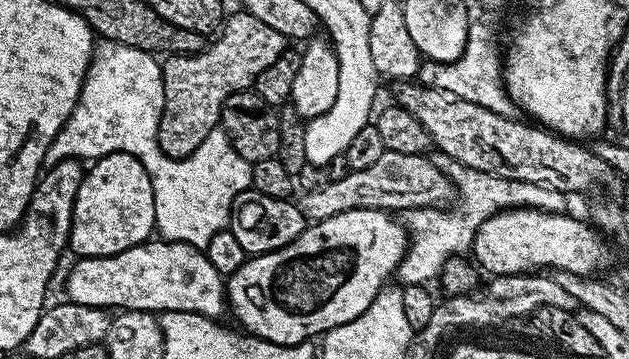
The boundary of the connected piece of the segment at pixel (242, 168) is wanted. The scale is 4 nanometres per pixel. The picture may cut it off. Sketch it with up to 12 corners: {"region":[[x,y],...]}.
{"region":[[99,42],[42,167],[134,155],[157,230],[205,249],[252,167],[220,129],[158,144],[162,63]]}

